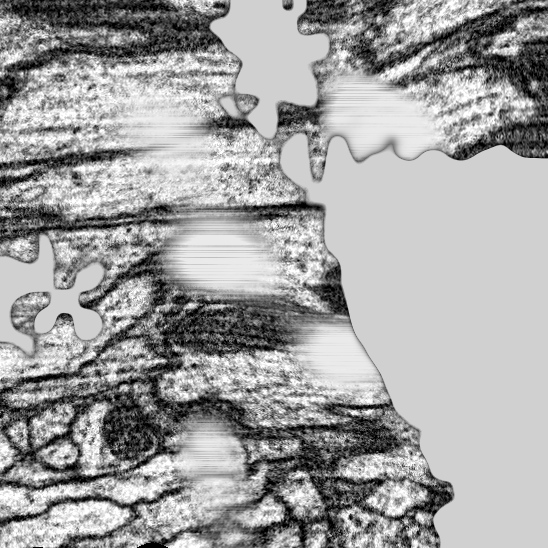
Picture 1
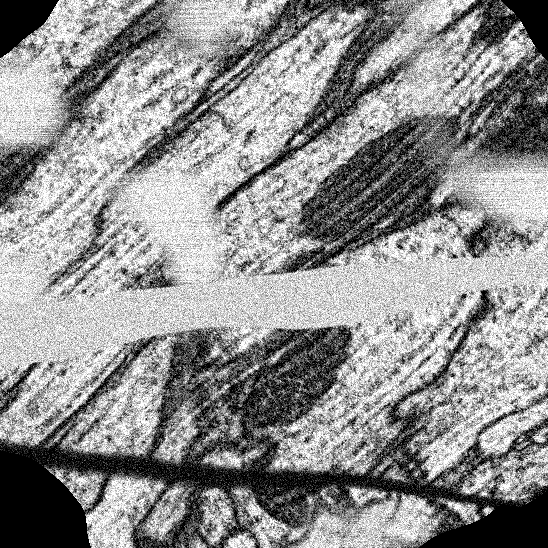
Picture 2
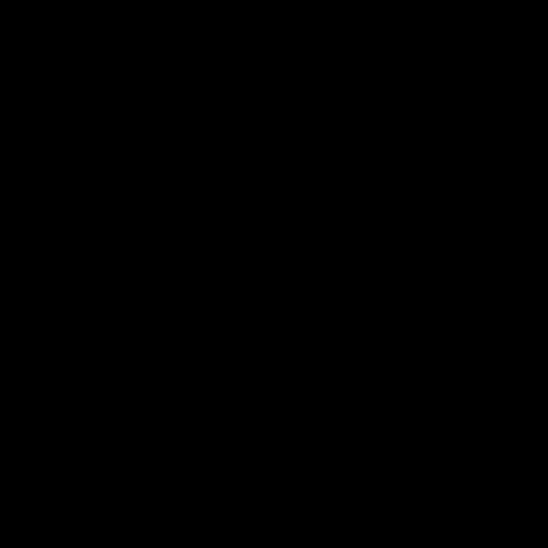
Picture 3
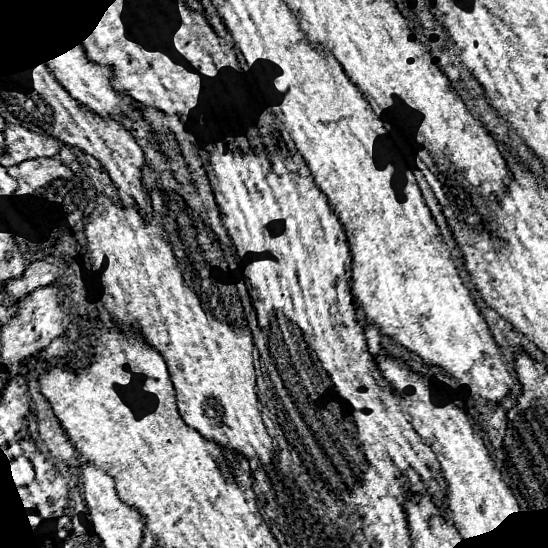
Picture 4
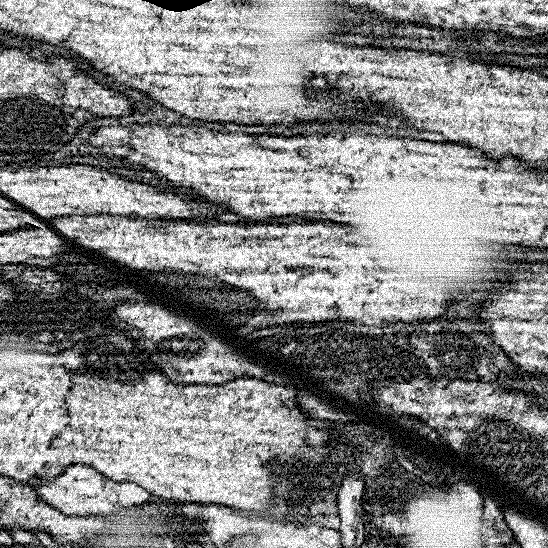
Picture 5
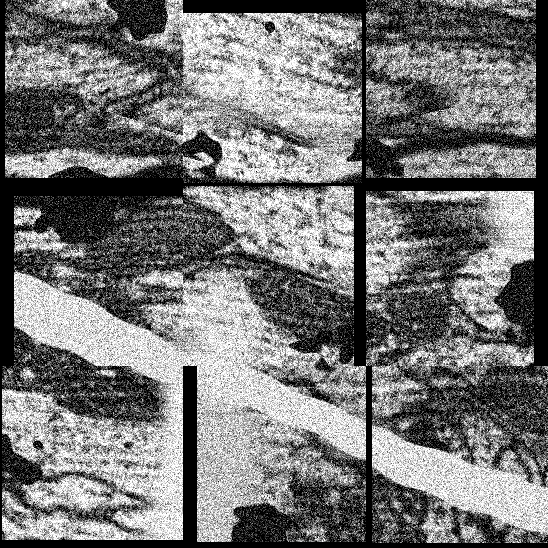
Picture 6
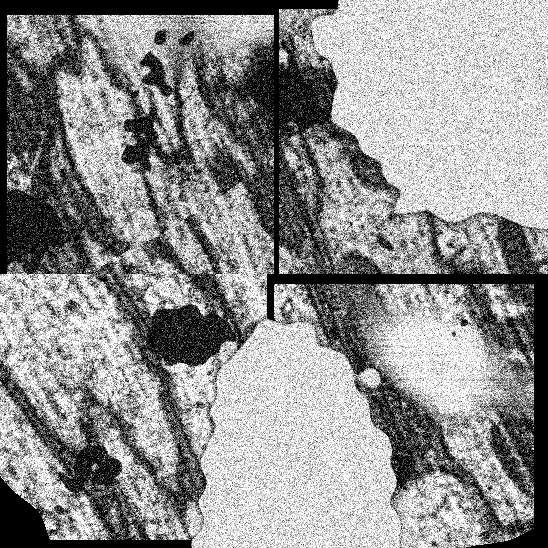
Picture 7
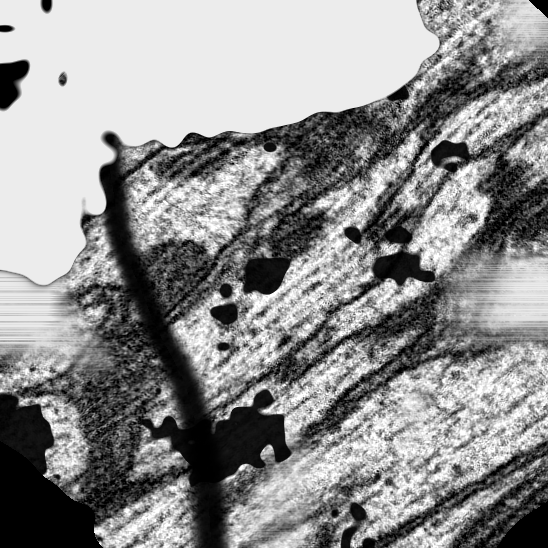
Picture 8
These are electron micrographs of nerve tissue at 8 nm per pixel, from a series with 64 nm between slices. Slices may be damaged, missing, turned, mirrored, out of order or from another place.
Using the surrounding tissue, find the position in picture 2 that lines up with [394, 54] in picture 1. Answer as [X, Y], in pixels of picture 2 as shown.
[254, 26]

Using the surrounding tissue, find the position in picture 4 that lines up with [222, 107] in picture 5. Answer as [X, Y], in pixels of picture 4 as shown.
[474, 254]

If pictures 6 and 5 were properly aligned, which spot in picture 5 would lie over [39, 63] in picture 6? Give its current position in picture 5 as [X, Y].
[16, 72]

